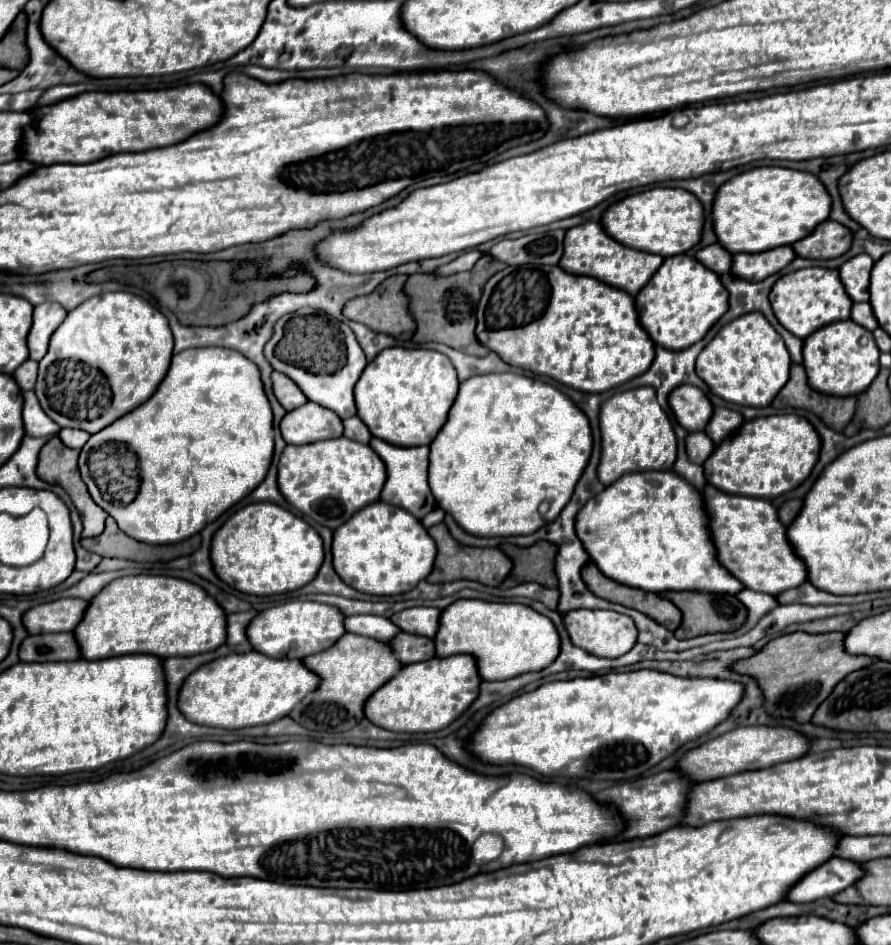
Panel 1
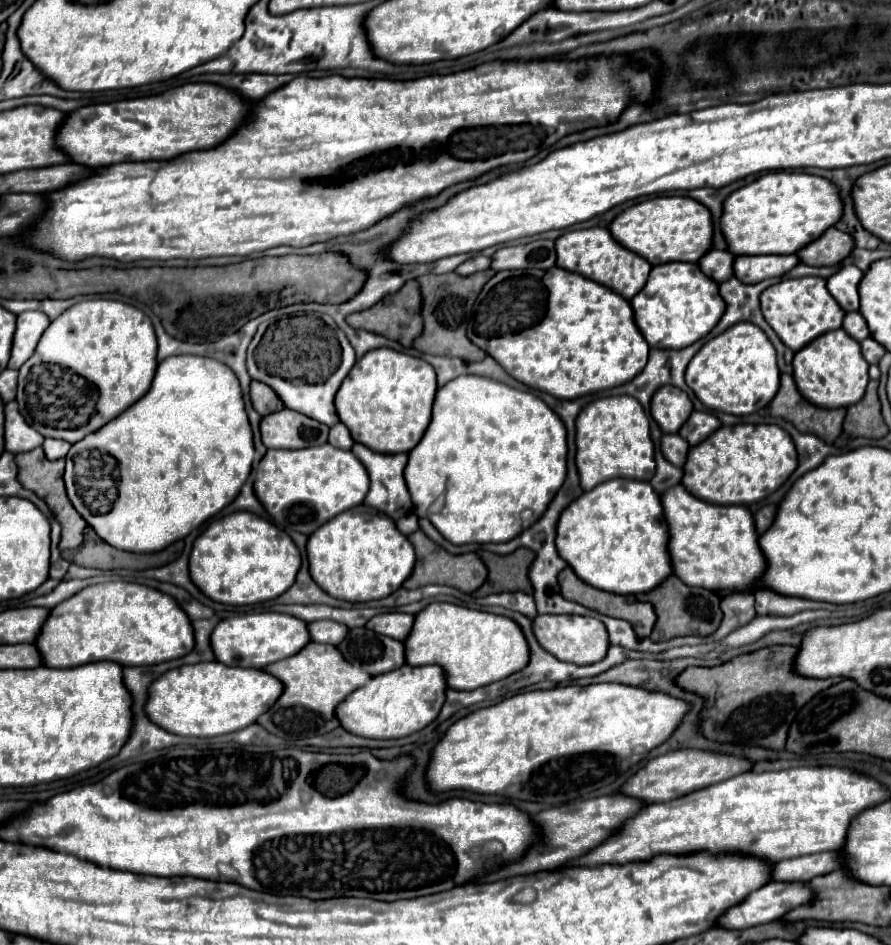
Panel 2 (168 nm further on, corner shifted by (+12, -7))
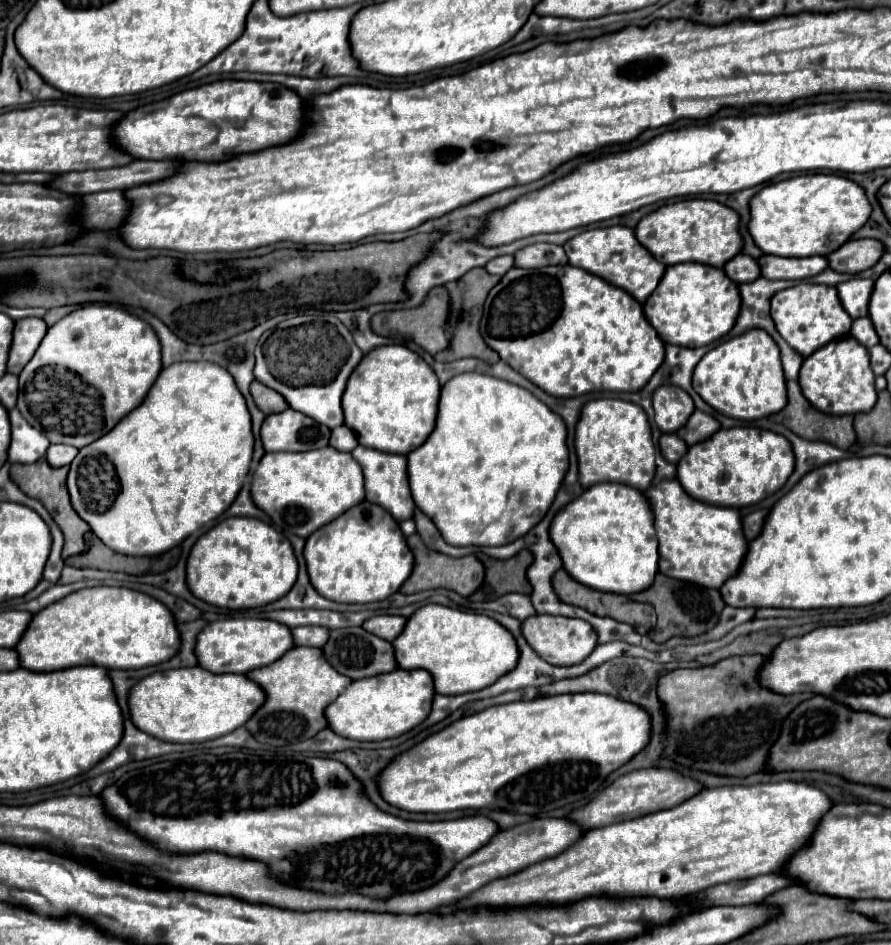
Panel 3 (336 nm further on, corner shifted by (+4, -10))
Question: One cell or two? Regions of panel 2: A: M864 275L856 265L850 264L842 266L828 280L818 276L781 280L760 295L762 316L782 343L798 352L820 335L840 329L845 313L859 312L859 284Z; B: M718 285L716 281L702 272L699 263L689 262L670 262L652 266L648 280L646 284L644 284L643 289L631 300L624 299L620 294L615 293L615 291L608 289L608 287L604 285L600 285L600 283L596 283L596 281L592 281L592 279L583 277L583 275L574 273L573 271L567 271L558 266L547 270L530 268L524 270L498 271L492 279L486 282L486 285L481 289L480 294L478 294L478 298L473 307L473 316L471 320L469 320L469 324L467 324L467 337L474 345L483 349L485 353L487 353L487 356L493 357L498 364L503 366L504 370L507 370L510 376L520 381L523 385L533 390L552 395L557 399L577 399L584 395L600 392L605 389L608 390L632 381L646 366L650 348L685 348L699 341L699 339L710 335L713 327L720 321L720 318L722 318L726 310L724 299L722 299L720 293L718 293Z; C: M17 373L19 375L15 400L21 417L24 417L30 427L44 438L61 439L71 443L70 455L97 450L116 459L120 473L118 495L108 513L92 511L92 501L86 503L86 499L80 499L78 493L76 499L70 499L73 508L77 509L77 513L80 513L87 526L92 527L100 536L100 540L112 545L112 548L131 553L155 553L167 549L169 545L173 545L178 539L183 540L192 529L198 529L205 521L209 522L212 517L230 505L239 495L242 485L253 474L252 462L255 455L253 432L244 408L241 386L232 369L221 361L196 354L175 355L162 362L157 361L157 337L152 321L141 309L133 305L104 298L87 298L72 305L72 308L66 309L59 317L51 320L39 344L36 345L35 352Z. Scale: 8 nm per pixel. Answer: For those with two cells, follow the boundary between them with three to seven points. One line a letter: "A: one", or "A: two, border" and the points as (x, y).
A: two, border (827, 280), (827, 290), (845, 312)
B: two, border (630, 300), (635, 324), (650, 347)
C: two, border (159, 362), (151, 384), (139, 399), (100, 428), (71, 444)

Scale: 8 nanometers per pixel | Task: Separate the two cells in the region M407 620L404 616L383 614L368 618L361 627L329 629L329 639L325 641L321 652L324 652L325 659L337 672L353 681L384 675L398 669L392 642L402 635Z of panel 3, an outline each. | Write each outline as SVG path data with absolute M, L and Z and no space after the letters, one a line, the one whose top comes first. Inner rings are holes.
M375 615L365 620L361 628L364 628L364 631L371 632L372 635L378 636L380 639L393 642L398 636L402 635L407 620L408 618L398 615Z
M361 627L329 629L329 639L325 641L321 652L337 672L348 676L353 681L368 679L368 677L384 675L398 669L395 649L392 642L380 639Z

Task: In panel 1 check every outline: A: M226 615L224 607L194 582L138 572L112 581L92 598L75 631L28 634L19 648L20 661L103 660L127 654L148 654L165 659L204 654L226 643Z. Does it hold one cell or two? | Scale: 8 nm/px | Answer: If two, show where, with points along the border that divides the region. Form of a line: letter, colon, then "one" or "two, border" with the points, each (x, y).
A: two, border (75, 631), (74, 634), (81, 648), (83, 658)

